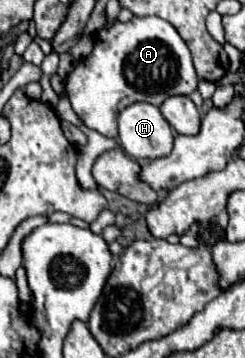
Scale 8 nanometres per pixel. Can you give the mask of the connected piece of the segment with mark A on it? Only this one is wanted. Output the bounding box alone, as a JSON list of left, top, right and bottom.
[65,17,199,139]

